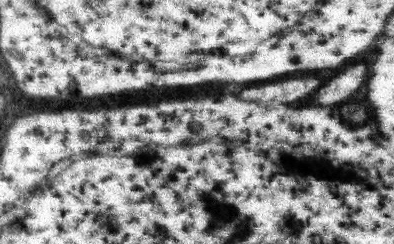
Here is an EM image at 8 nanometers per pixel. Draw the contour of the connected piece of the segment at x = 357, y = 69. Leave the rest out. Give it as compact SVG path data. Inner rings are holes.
M360 62L356 66L346 68L340 76L336 76L334 80L330 80L326 86L322 86L318 90L316 102L320 102L320 106L330 106L330 104L338 104L338 102L350 98L368 80L366 76L368 76L368 64L366 62Z

